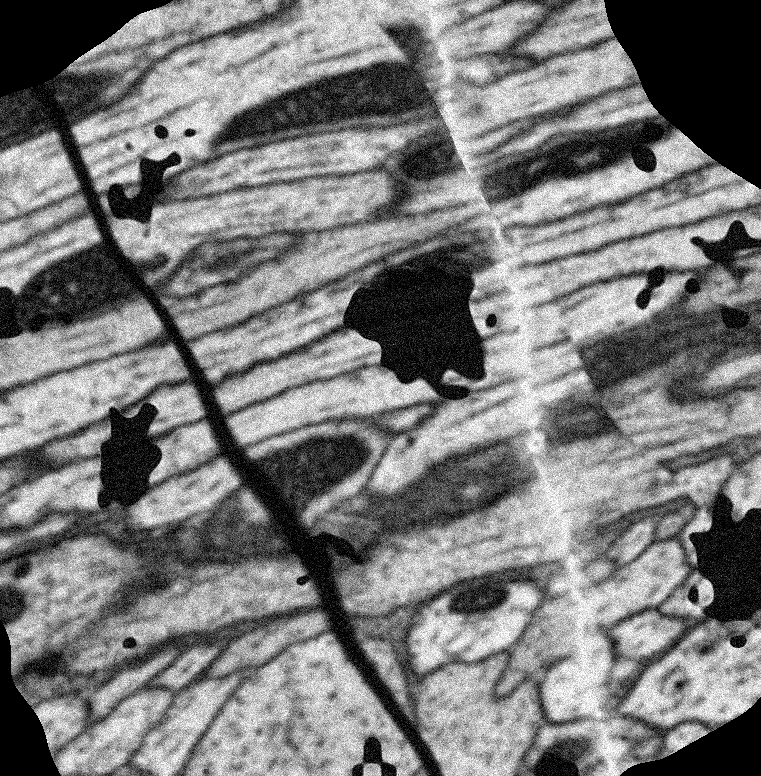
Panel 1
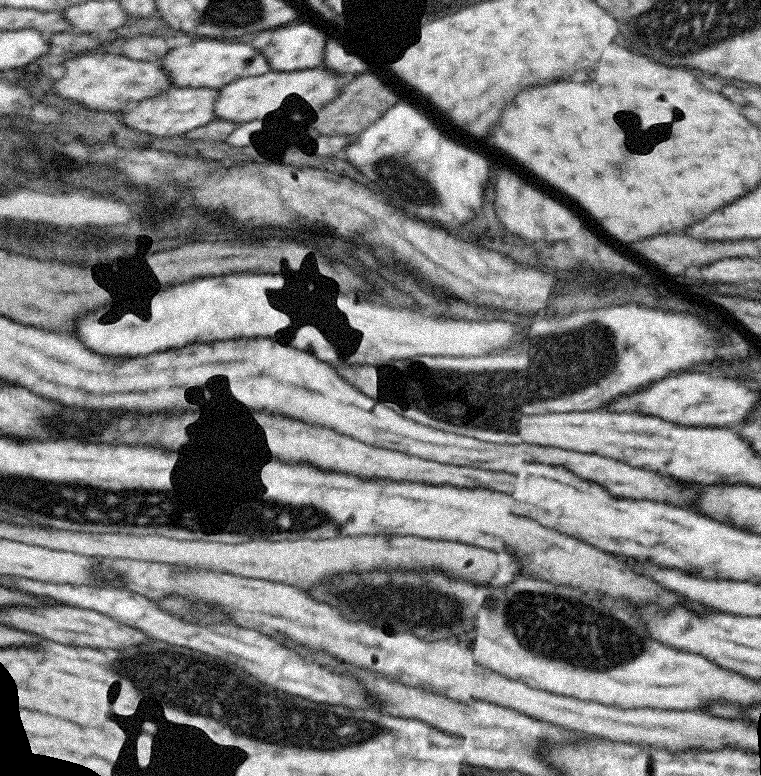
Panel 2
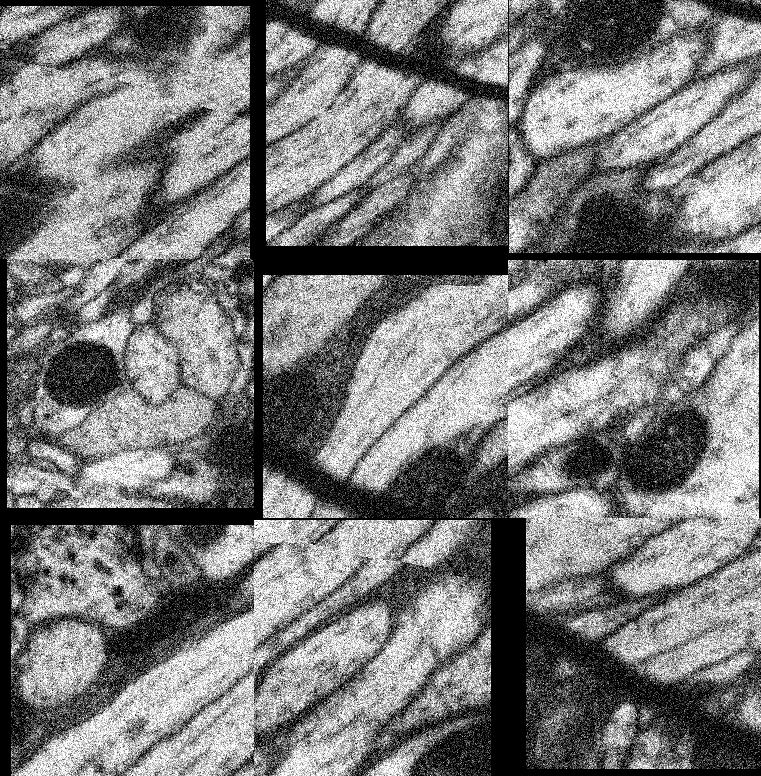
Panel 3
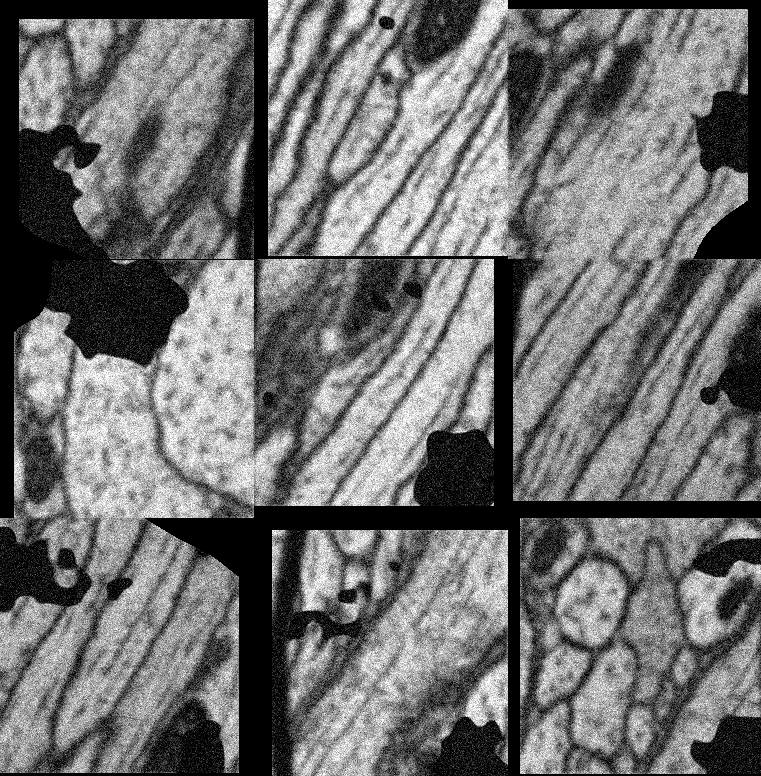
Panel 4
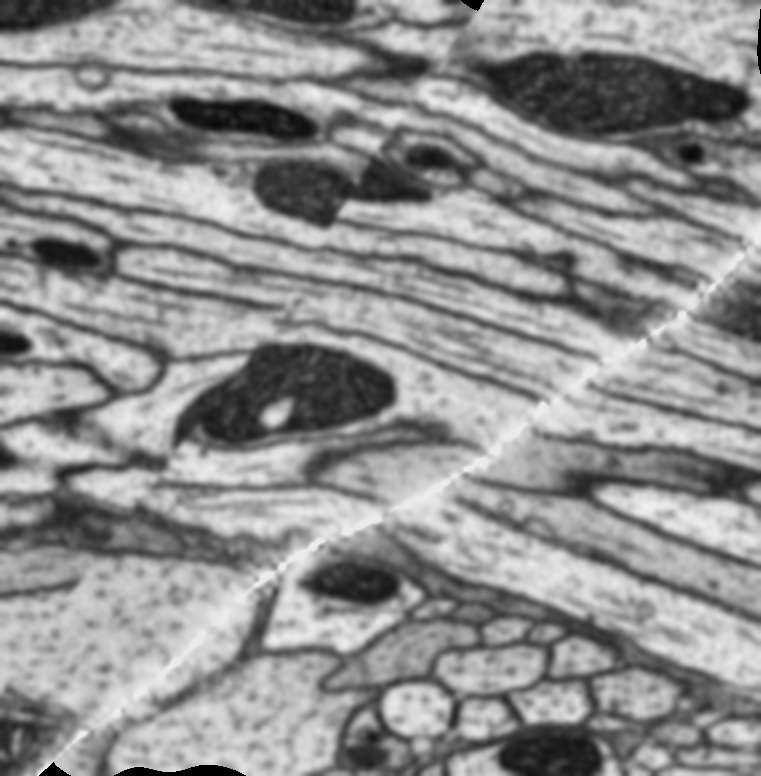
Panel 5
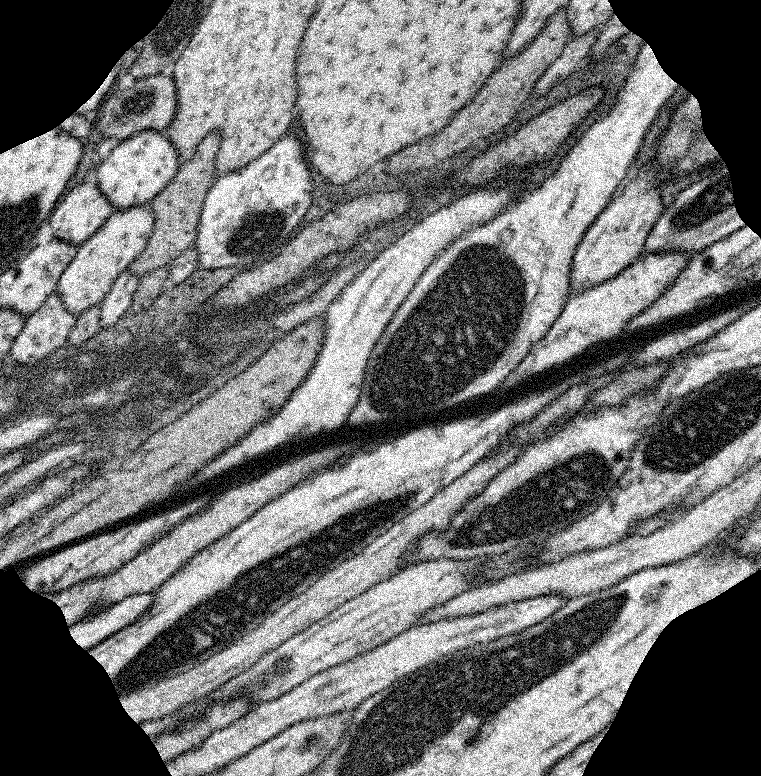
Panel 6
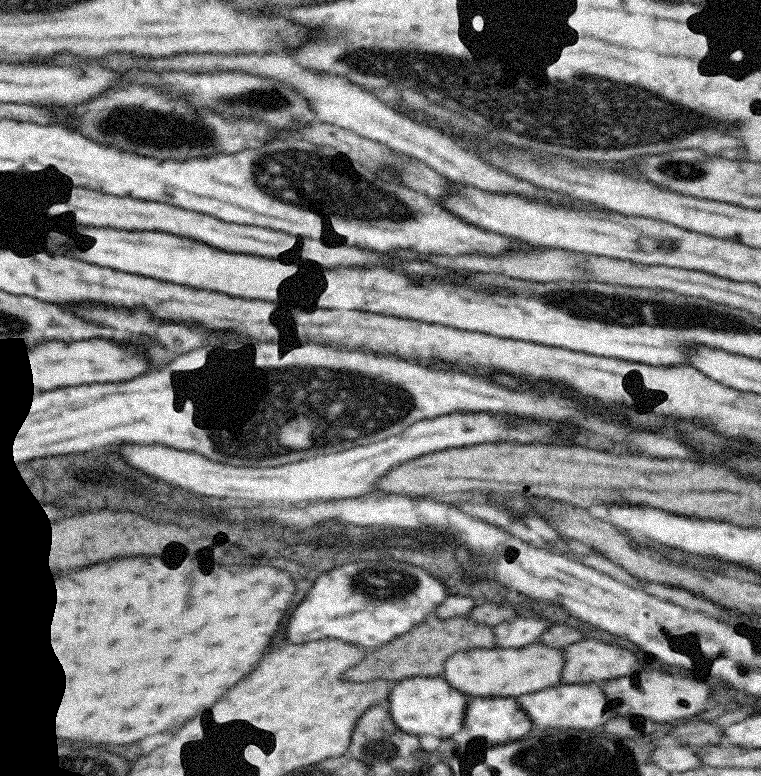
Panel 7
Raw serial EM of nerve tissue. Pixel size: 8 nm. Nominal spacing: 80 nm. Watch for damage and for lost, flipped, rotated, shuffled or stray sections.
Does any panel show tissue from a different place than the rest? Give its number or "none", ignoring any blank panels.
3

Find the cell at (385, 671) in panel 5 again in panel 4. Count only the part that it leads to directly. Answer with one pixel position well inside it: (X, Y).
(651, 625)

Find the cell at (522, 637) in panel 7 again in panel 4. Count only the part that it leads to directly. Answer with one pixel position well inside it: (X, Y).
(639, 733)

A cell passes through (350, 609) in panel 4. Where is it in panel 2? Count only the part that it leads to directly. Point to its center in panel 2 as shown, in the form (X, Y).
(731, 269)

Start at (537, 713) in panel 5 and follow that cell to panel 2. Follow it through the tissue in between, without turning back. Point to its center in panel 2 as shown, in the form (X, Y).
(214, 64)

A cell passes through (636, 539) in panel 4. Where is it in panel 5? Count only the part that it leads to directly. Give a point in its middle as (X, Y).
(270, 726)

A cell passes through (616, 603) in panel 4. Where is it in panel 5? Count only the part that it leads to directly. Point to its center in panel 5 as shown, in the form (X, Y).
(412, 709)

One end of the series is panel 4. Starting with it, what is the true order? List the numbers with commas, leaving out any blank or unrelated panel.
4, 1, 2, 6, 7, 5

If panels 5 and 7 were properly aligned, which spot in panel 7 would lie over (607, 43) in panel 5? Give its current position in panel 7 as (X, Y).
(595, 62)

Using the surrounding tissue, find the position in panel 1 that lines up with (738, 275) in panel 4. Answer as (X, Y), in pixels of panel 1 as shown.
(419, 224)

